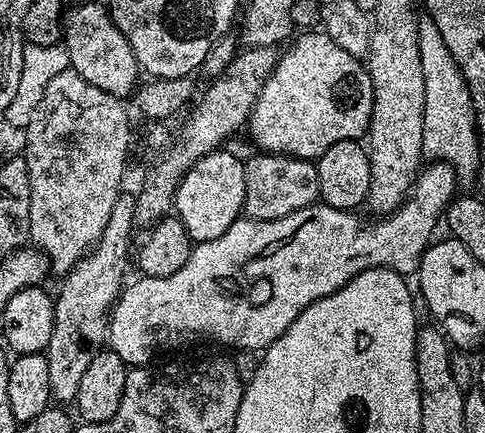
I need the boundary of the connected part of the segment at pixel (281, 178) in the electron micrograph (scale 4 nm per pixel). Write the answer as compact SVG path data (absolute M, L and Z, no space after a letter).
M279 153L255 154L257 157L244 161L246 171L246 199L243 216L253 221L273 221L286 215L294 215L294 211L302 211L302 207L310 207L320 201L318 187L318 171L315 160L303 157L285 157Z

